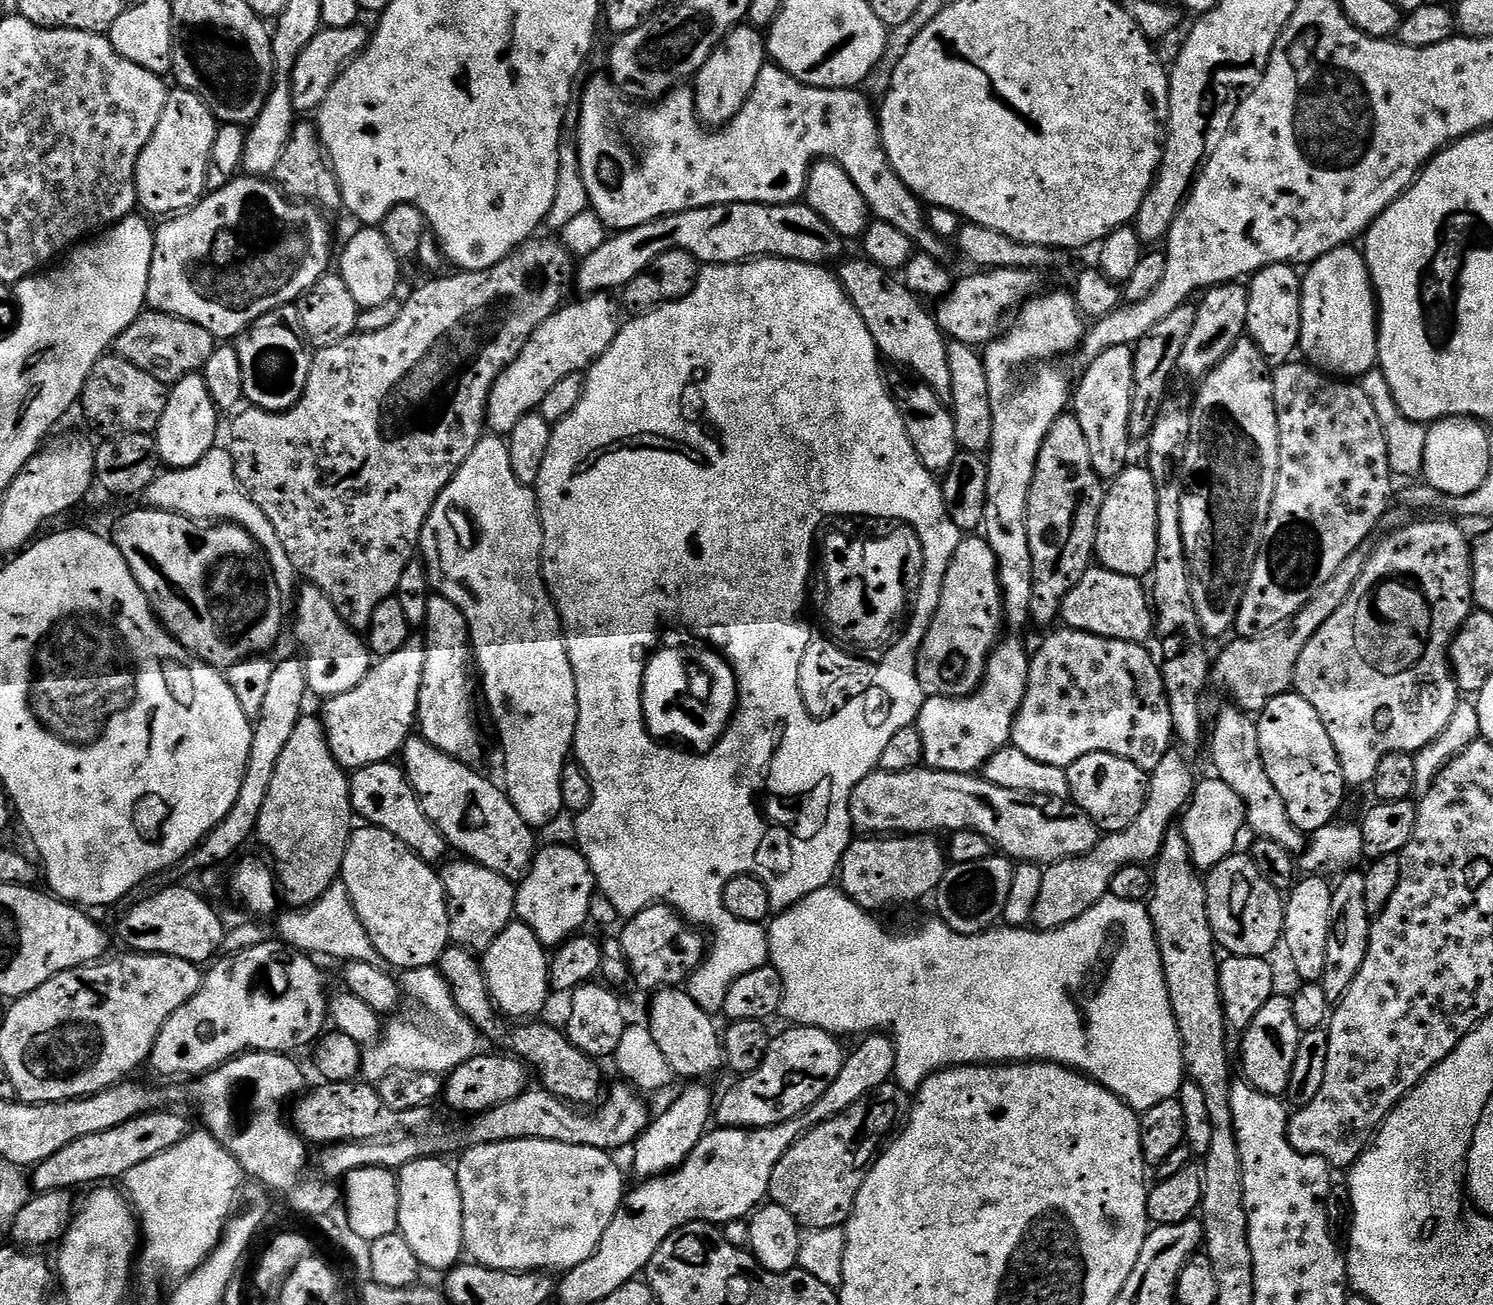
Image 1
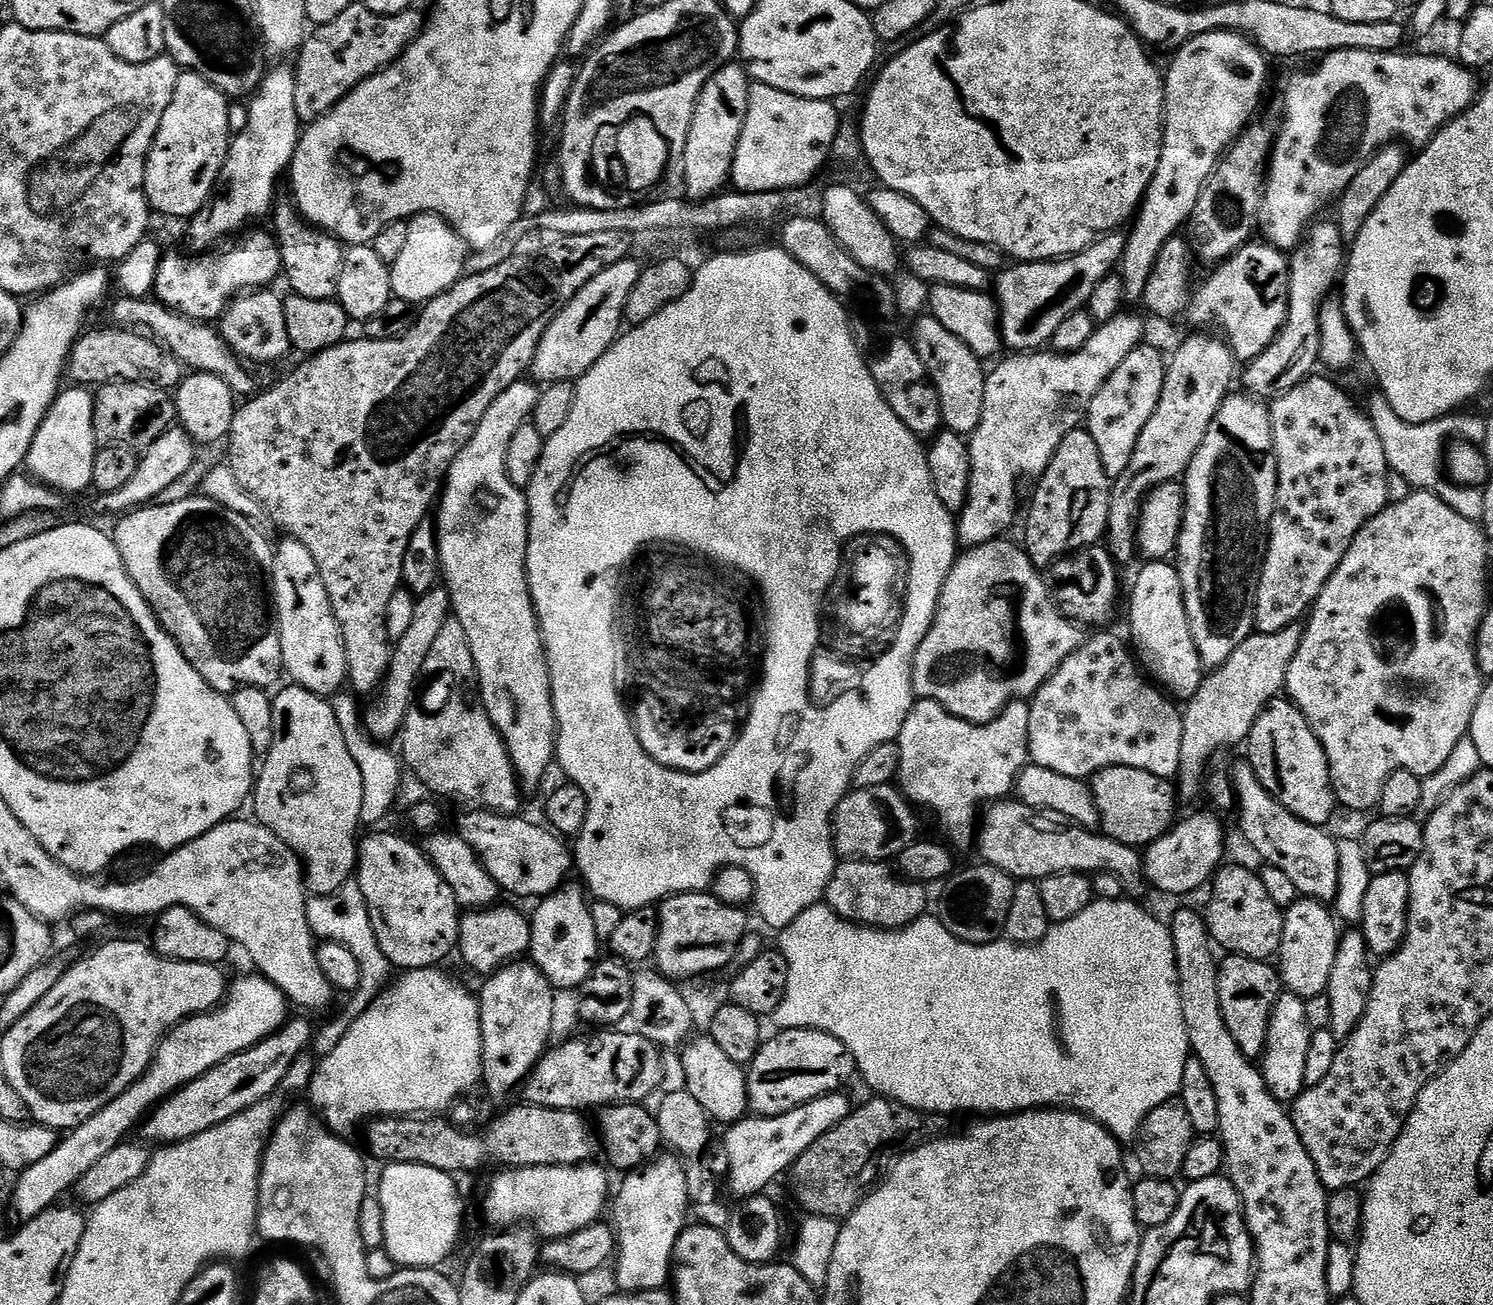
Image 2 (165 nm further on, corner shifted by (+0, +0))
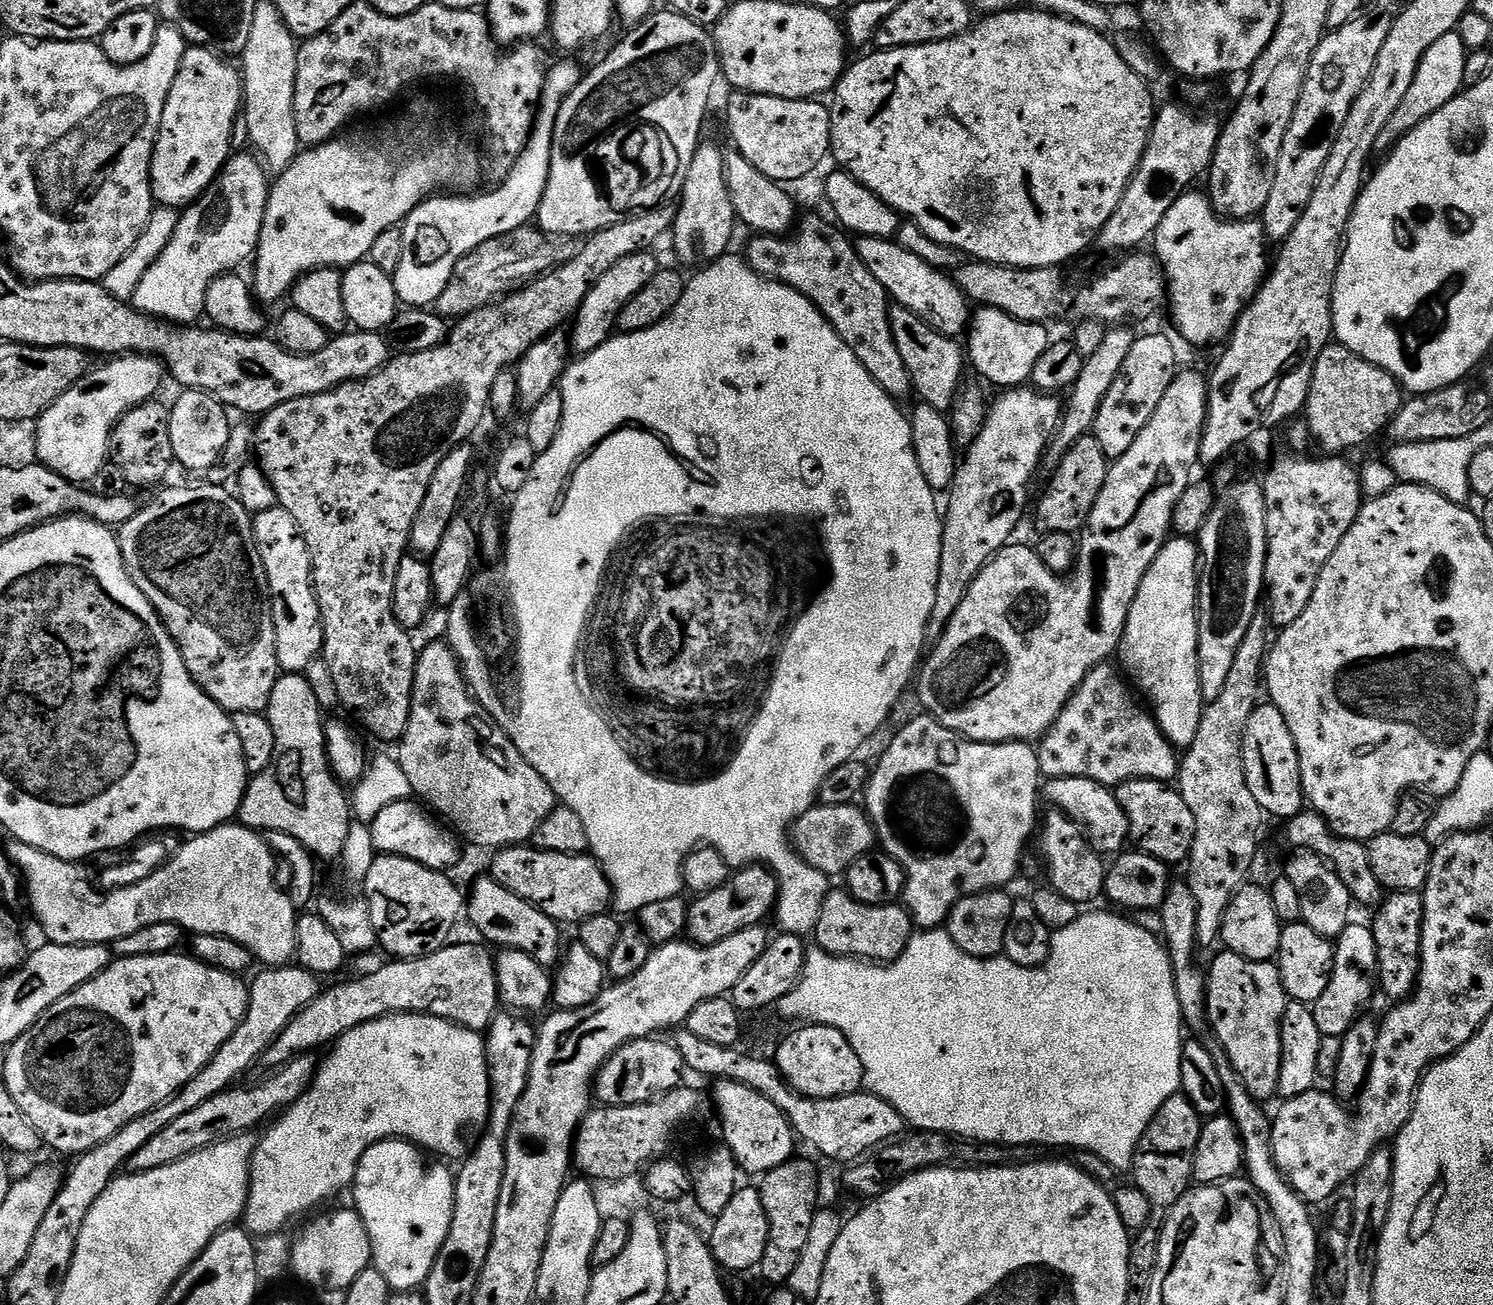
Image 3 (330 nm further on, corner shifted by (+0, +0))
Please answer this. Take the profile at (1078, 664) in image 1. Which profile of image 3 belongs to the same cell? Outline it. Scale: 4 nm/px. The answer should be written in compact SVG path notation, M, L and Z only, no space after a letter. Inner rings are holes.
M1105 662L1086 674L1070 702L1066 702L1048 733L1039 741L1041 773L1048 778L1090 778L1109 786L1127 780L1175 781L1177 749L1162 734L1151 711L1132 697L1133 689L1124 685L1125 677L1120 677L1112 666Z

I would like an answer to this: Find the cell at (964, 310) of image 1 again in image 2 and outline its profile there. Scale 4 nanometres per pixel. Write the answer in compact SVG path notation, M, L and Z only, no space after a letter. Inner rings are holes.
M1123 231L1107 233L1086 250L1059 260L1029 260L1005 267L994 280L994 299L1000 308L1000 338L1005 349L1016 354L1031 354L1043 349L1054 338L1054 330L1087 305L1090 294L1098 290L1098 282L1119 269L1126 250L1127 235Z

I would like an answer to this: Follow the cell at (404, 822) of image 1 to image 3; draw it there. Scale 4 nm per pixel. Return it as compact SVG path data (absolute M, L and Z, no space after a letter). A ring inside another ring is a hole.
M484 874L473 882L472 893L469 891L466 896L466 920L472 923L481 941L496 944L497 949L513 948L528 952L530 958L543 968L555 969L562 959L561 925L551 920L537 905L518 898L518 894L510 894L510 890L492 879L491 875Z

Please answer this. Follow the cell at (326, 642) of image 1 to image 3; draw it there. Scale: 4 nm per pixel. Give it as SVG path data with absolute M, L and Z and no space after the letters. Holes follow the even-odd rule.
M279 506L255 513L252 529L262 566L266 566L268 592L272 596L272 617L276 631L276 653L281 669L288 674L304 674L324 650L324 624L320 620L320 607L316 590L312 587L312 559L294 522L294 514Z

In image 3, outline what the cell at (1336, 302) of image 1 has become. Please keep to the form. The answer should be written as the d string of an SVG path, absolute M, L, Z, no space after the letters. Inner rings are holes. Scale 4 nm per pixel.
M1455 31L1438 38L1438 42L1434 42L1434 46L1426 50L1418 66L1418 74L1414 74L1414 82L1411 83L1410 90L1406 90L1406 98L1402 98L1402 106L1394 110L1394 118L1390 118L1390 122L1386 122L1386 130L1378 134L1377 149L1391 149L1392 145L1397 144L1406 133L1414 130L1418 122L1430 118L1430 114L1442 110L1446 102L1460 95L1465 87L1464 71L1469 55L1469 49L1465 48L1462 38Z

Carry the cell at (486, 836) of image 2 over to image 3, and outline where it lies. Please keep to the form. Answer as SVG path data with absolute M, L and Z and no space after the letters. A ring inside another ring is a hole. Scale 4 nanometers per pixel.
M517 846L515 848L501 848L495 853L492 860L490 875L510 894L518 894L526 902L537 905L543 910L551 920L559 922L561 925L579 925L580 921L586 918L594 918L598 914L608 912L614 900L612 884L606 878L604 869L599 862L591 855L575 856L574 854L554 854L553 852L543 852L531 846Z

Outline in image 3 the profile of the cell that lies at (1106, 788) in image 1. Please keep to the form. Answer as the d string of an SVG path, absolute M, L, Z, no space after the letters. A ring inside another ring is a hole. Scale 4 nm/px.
M1127 780L1115 785L1118 806L1126 810L1131 843L1169 866L1183 865L1194 846L1194 814L1175 787L1162 780Z

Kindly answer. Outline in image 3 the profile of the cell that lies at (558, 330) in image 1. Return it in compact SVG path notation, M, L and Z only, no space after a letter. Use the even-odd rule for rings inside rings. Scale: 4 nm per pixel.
M651 251L630 254L614 262L614 266L610 266L610 270L606 270L606 274L602 274L602 278L598 278L598 282L592 285L582 306L576 311L571 325L573 328L570 328L570 344L575 351L577 348L577 353L593 352L612 339L626 302L630 302L630 298L634 298L634 294L638 294L638 290L642 290L642 286L646 286L646 282L650 282L650 278L654 278L658 270L658 264L652 255Z

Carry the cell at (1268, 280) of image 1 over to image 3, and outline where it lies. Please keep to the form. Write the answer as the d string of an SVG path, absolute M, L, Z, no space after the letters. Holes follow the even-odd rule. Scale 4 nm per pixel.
M1189 190L1180 196L1174 202L1174 206L1170 206L1170 210L1166 210L1166 218L1162 218L1162 226L1158 226L1154 237L1154 255L1164 273L1166 281L1166 304L1170 309L1172 307L1172 324L1176 327L1175 335L1185 340L1188 344L1197 344L1198 347L1204 348L1207 344L1223 345L1228 337L1232 335L1232 329L1236 327L1238 318L1247 308L1248 303L1256 296L1260 285L1264 283L1265 276L1270 271L1270 256L1264 253L1264 244L1266 245L1266 237L1264 235L1264 225L1259 219L1251 220L1225 220L1212 209L1212 202L1208 199L1203 191Z

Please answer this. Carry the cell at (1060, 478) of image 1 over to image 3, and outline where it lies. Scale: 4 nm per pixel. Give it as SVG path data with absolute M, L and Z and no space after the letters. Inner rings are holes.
M1089 434L1078 438L1070 450L1055 465L1052 477L1036 504L1036 524L1041 533L1066 532L1076 534L1088 522L1090 510L1094 510L1094 502L1098 502L1098 494L1108 477L1110 461L1106 454L1102 454L1102 446L1095 436Z

